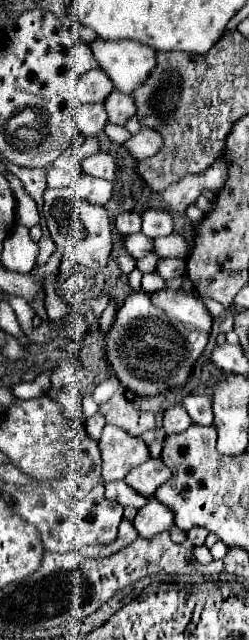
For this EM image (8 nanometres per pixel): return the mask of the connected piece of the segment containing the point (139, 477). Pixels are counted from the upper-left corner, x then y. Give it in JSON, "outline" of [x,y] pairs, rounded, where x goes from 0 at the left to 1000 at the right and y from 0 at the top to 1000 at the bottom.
{"outline":[[[598,717],[566,730],[518,736],[502,752],[550,770],[566,770],[574,777],[598,780],[663,752],[679,752],[679,745],[687,745],[687,736],[663,730],[663,723],[647,717]]]}

